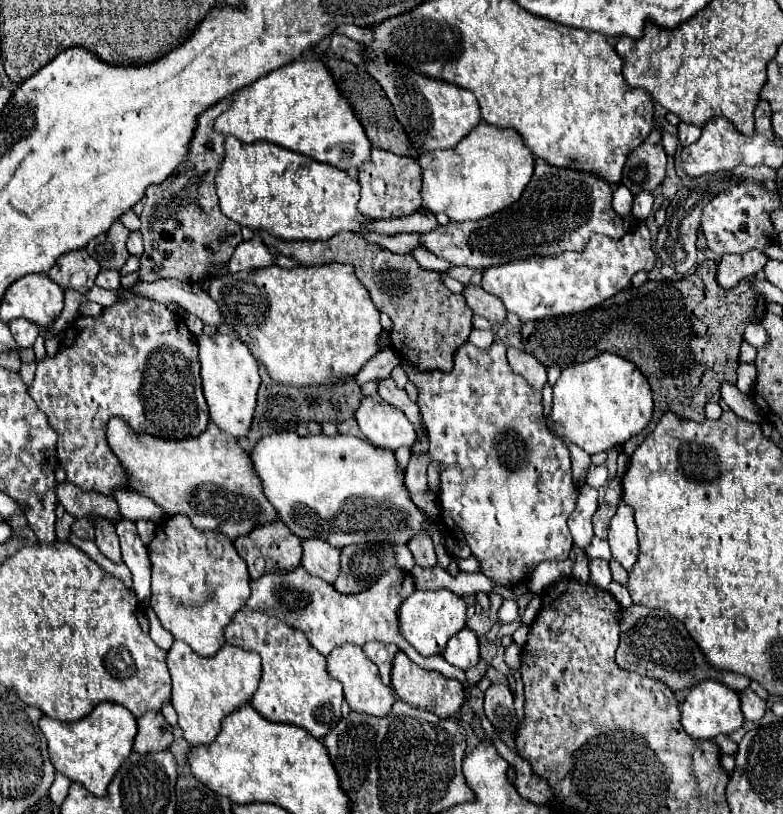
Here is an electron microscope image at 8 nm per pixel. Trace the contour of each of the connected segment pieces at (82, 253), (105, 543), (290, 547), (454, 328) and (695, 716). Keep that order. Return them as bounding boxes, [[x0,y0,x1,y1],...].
[[48,249,100,293],[96,519,122,563],[234,521,302,579],[258,231,472,371],[680,681,744,739]]

